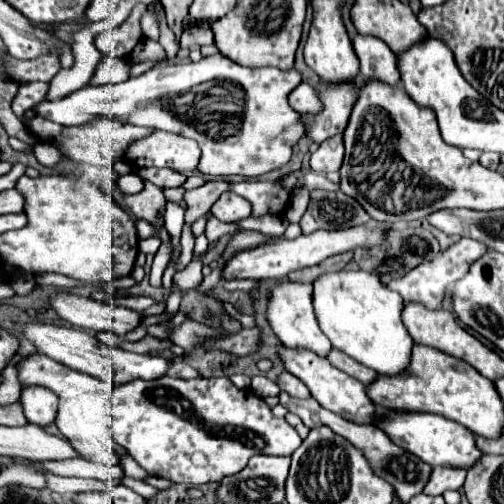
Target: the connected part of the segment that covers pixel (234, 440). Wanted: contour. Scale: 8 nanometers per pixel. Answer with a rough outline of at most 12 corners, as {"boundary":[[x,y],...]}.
{"boundary":[[227,377],[113,387],[109,433],[195,487],[301,437]]}

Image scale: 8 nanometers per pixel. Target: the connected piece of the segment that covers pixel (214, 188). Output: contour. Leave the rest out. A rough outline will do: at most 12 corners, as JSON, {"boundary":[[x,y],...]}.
{"boundary":[[223,179],[185,191],[185,223],[193,225],[227,189]]}

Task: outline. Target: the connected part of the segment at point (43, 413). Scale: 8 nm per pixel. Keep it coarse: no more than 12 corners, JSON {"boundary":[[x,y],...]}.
{"boundary":[[23,387],[19,403],[29,423],[55,421],[59,399],[51,389]]}

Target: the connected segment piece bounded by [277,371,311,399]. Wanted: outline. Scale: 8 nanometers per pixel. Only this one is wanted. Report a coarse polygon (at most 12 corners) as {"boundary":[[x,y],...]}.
{"boundary":[[287,371],[279,375],[277,385],[293,397],[309,397],[309,389]]}

